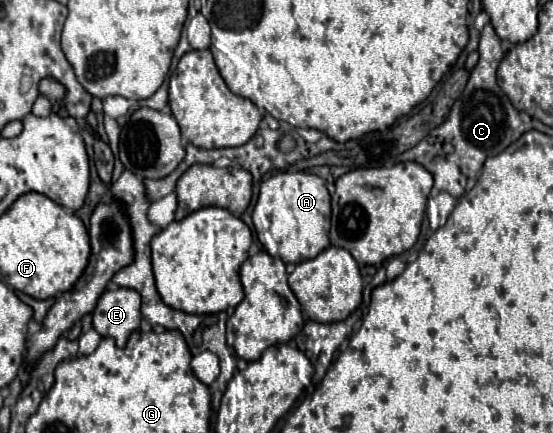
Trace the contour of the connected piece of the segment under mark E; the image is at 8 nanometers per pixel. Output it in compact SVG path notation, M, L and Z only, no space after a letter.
M132 288L104 292L92 312L94 330L100 336L116 340L118 348L126 346L128 336L140 326L140 296Z

